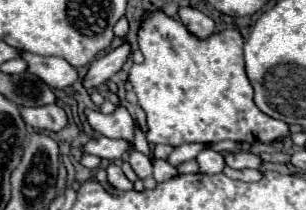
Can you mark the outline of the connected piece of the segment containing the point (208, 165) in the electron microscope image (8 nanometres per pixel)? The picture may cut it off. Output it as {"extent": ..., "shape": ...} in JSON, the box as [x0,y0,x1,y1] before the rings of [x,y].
{"extent":[195,149,225,175],"shape":[[[203,149],[195,159],[197,159],[199,167],[201,167],[201,173],[207,173],[207,175],[221,173],[223,167],[225,167],[223,155],[217,153],[217,151],[213,151],[213,149]]]}

